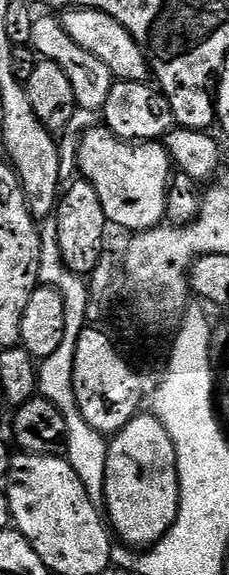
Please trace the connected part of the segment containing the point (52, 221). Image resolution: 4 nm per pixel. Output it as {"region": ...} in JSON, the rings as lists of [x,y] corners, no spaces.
{"region":[[[49,217],[44,219],[40,225],[41,257],[38,282],[43,287],[55,287],[60,293],[60,297],[64,297],[64,341],[60,341],[60,346],[56,348],[56,353],[52,353],[52,357],[38,363],[38,395],[47,399],[52,405],[56,405],[56,409],[60,409],[60,413],[68,425],[64,458],[70,462],[72,469],[76,469],[76,477],[80,477],[92,502],[102,505],[108,499],[108,462],[106,459],[108,439],[96,429],[92,429],[92,425],[88,425],[88,421],[84,421],[84,417],[76,405],[76,393],[72,381],[76,341],[82,330],[88,325],[86,314],[89,313],[90,307],[92,308],[92,300],[87,280],[81,275],[72,273],[62,264],[59,237],[56,232],[57,223],[55,218]]]}

